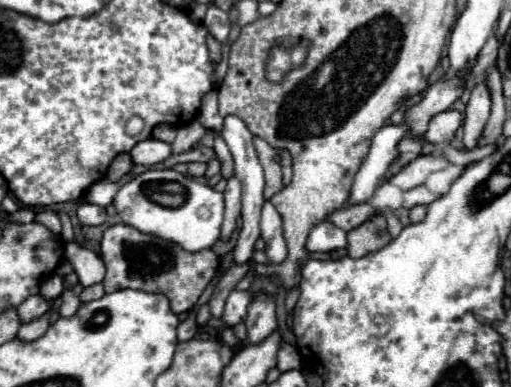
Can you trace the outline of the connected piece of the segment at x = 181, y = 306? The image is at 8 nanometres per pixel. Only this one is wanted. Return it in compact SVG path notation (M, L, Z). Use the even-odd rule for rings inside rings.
M115 223L103 231L101 259L107 269L103 279L105 293L113 293L119 289L161 293L169 299L171 311L175 315L193 309L193 305L205 291L207 283L213 279L213 275L219 269L219 257L213 253L213 249L189 253L173 241L165 241L161 237L141 233L125 223Z

